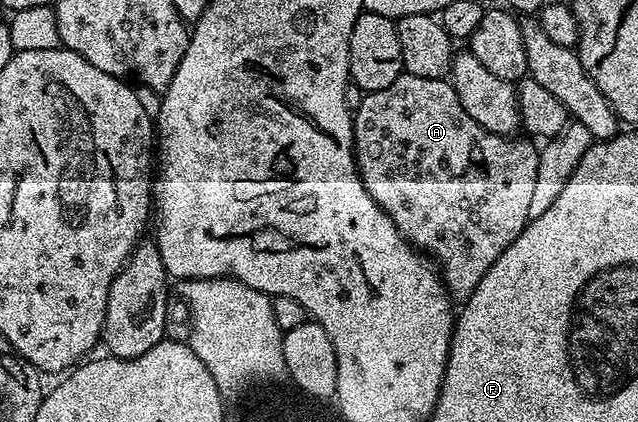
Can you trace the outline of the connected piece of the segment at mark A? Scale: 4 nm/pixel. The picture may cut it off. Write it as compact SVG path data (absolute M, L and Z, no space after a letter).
M404 72L398 78L394 78L394 82L390 82L390 86L386 86L386 90L374 90L364 95L360 105L354 109L352 125L354 126L354 146L356 147L356 169L360 172L360 177L370 198L374 198L374 202L378 202L380 209L392 219L394 226L398 226L400 233L407 238L413 248L427 254L435 261L438 265L440 279L444 281L444 287L448 289L448 295L452 297L453 301L468 300L470 294L474 294L478 282L482 282L486 270L490 270L490 266L494 266L494 262L498 262L498 258L504 253L506 246L510 246L510 242L514 242L514 238L518 238L518 234L522 234L522 230L528 224L534 182L538 177L540 153L537 145L532 145L533 141L528 138L516 140L517 138L499 136L478 126L478 122L474 122L474 118L470 118L470 114L466 114L466 110L462 110L462 102L447 79L422 78L409 72Z

